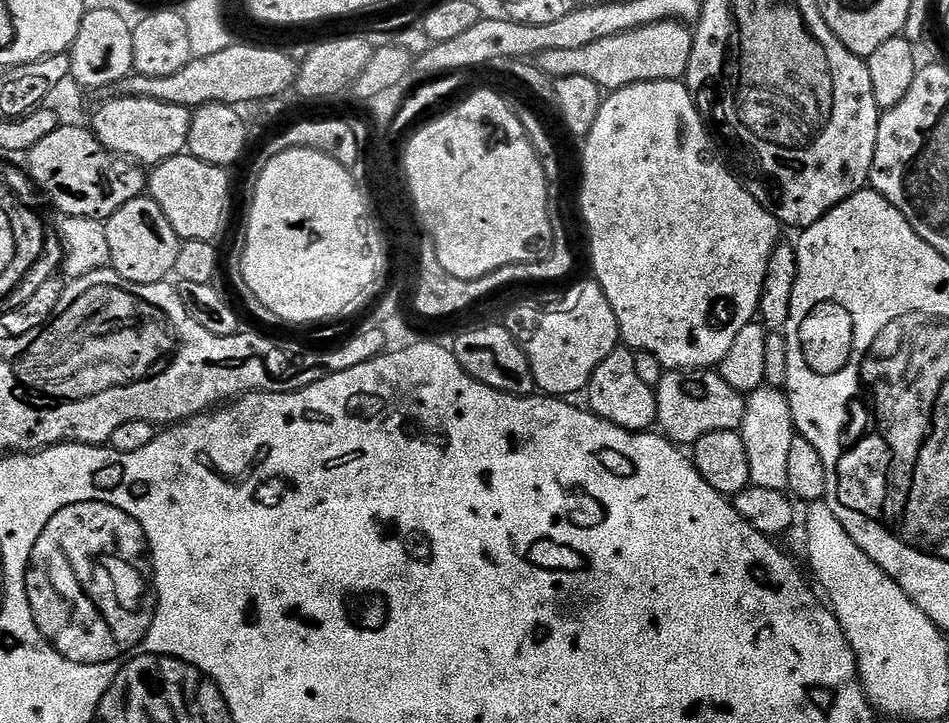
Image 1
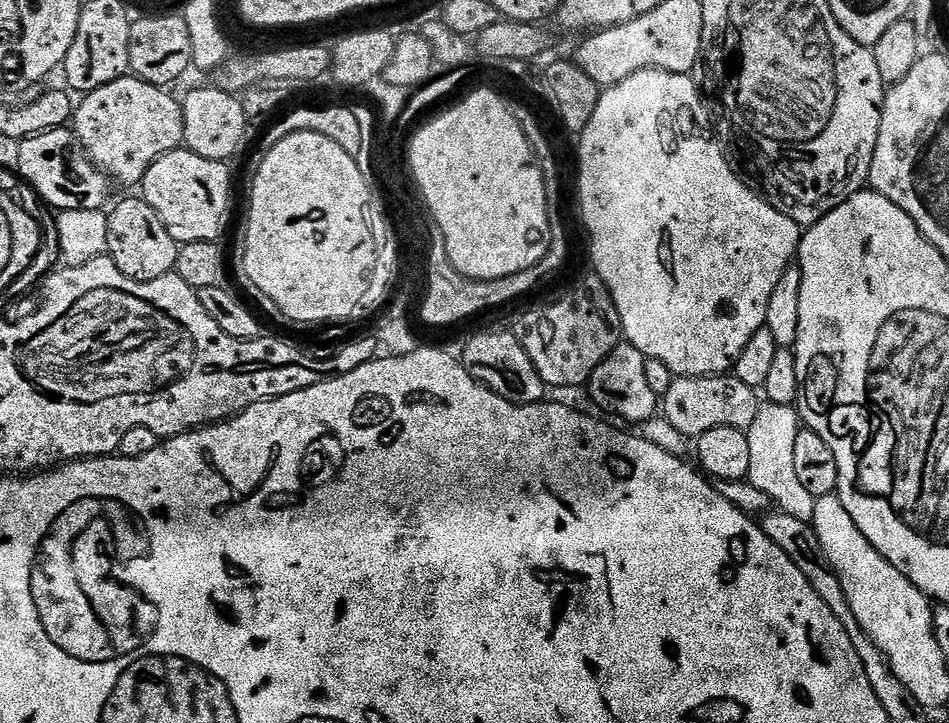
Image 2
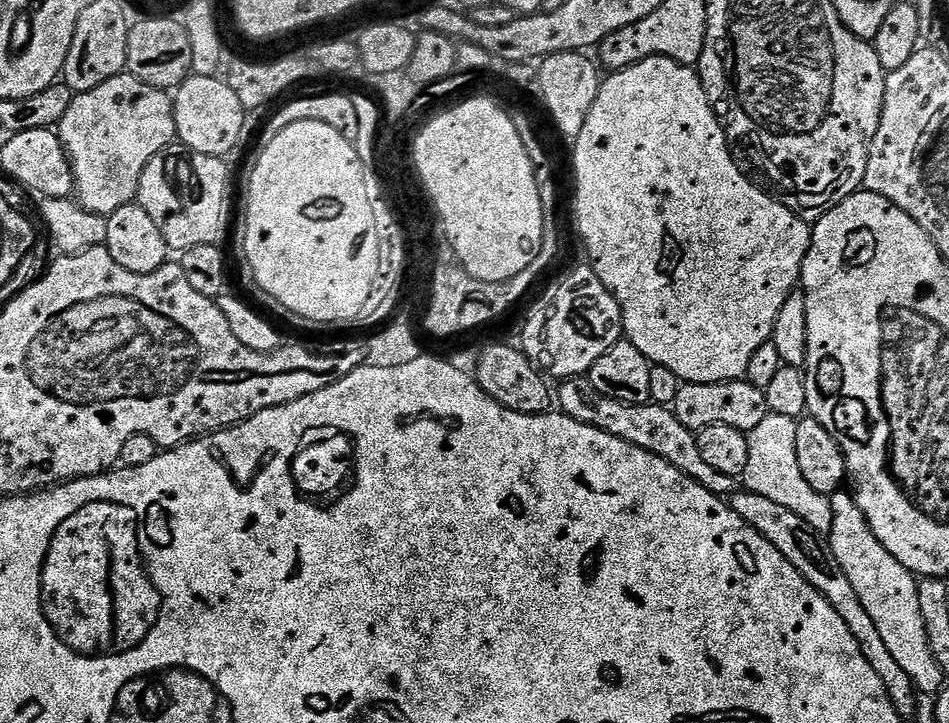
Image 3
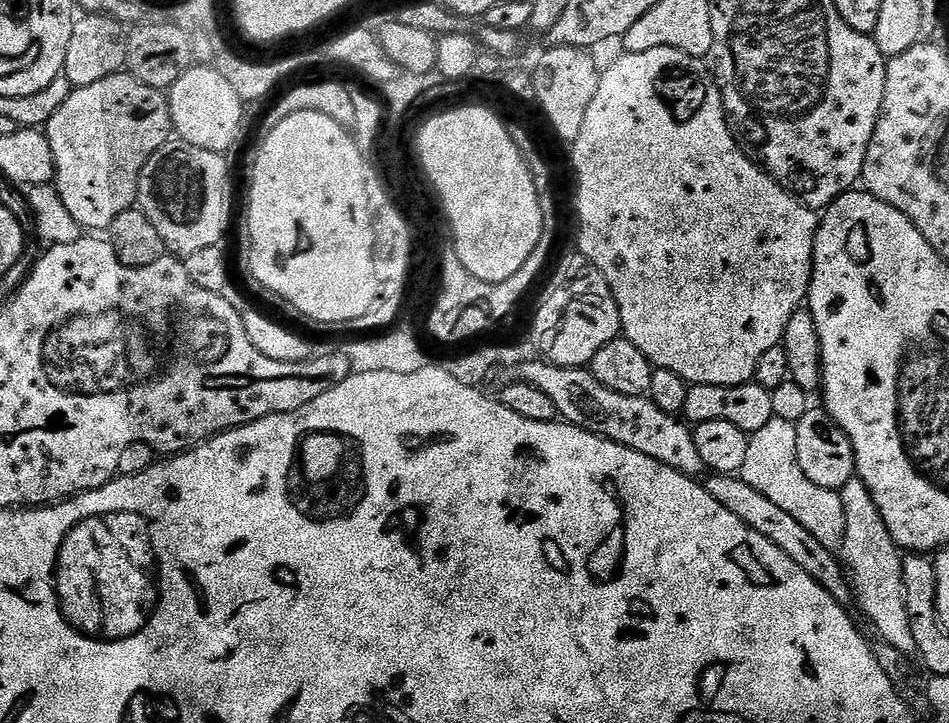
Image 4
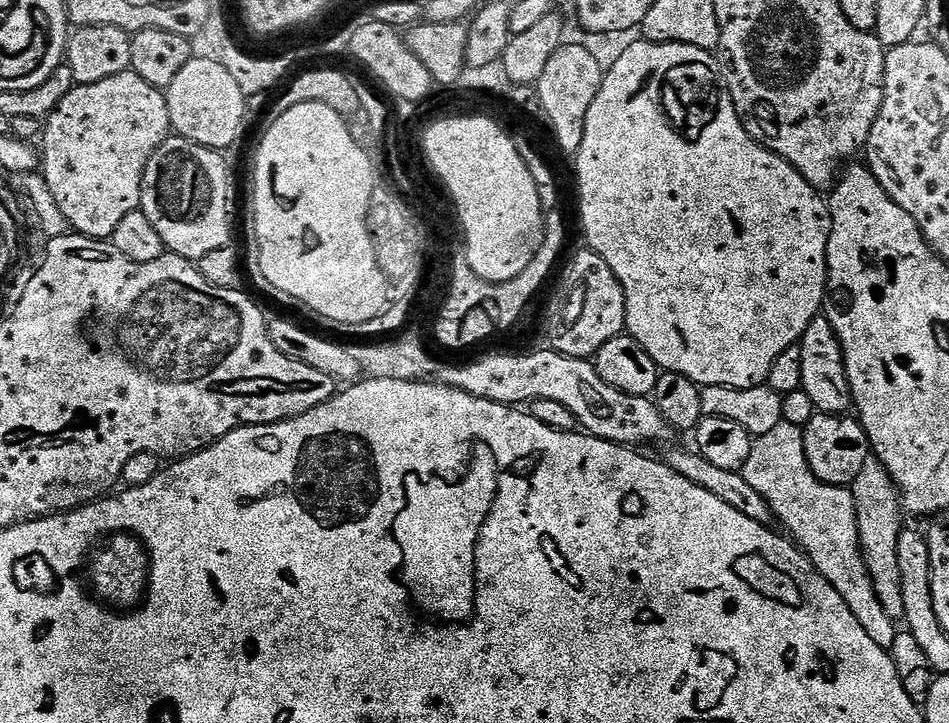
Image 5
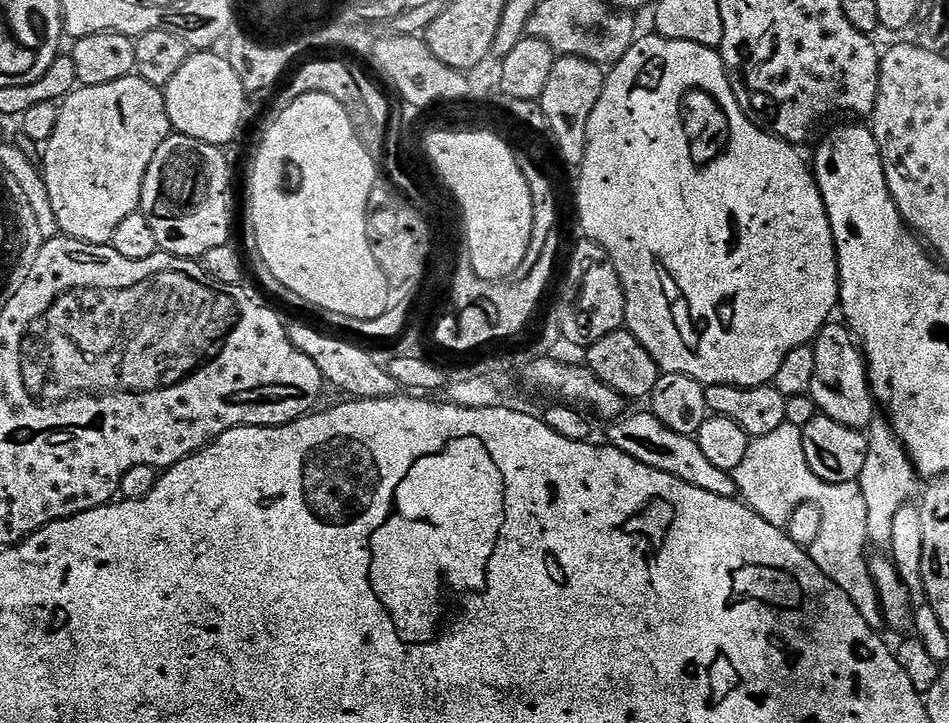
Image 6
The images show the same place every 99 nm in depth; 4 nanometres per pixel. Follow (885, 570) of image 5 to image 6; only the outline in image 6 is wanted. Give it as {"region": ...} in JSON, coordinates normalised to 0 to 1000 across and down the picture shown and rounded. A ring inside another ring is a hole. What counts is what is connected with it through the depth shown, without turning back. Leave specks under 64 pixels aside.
{"region":[[[935,580],[920,581],[913,593],[913,602],[913,640],[908,645],[904,668],[908,678],[908,689],[913,689],[915,746],[920,754],[935,755],[942,740],[942,716],[945,715],[946,705],[950,705],[950,700],[964,693],[970,685],[972,660]]]}

